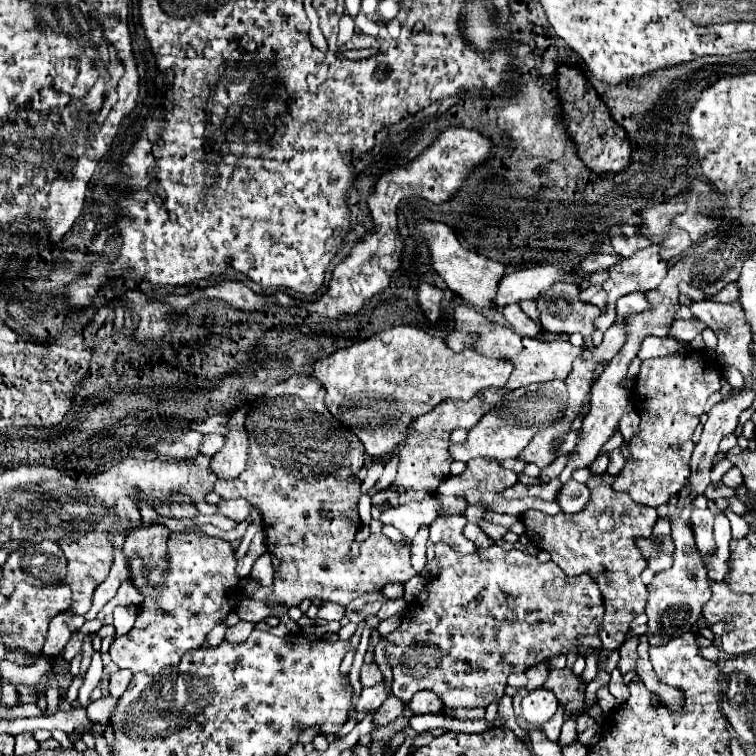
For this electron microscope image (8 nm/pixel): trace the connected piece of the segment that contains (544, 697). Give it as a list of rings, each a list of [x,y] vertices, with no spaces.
[[[544,685],[528,691],[528,695],[522,699],[522,715],[528,723],[534,727],[542,727],[558,709],[558,699],[548,691]]]

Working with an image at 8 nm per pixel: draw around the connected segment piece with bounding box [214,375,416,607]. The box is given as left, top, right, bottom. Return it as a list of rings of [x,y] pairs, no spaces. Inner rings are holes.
[[[294,375],[272,385],[264,395],[256,397],[246,415],[246,431],[250,439],[248,467],[236,479],[216,479],[214,483],[214,493],[218,493],[222,499],[242,497],[262,513],[266,547],[272,555],[280,557],[280,567],[276,573],[278,591],[274,591],[268,603],[286,603],[288,607],[294,607],[306,597],[318,597],[322,601],[348,605],[362,593],[380,593],[378,589],[382,589],[386,583],[406,583],[412,575],[416,575],[410,565],[410,547],[398,545],[382,533],[372,533],[364,543],[360,543],[360,555],[355,559],[346,559],[354,535],[360,529],[357,504],[362,494],[360,482],[350,479],[356,479],[356,473],[362,469],[364,451],[352,451],[356,445],[360,445],[360,441],[348,427],[330,415],[324,395],[326,391],[322,383],[318,383],[314,377]],[[288,459],[308,461],[302,465],[302,461],[292,463]]]

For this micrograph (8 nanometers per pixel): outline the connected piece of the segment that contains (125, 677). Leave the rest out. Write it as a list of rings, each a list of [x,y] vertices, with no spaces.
[[[126,669],[116,671],[116,673],[110,677],[110,695],[118,699],[118,697],[122,695],[122,691],[128,687],[130,679],[132,679],[132,673],[130,673],[130,671],[126,671]]]

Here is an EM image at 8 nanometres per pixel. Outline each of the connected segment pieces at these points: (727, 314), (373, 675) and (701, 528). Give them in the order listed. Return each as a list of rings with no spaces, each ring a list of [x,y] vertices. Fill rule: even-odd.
[[[692,301],[690,311],[696,319],[700,319],[702,323],[706,323],[706,327],[710,327],[716,337],[718,337],[718,347],[716,347],[716,359],[722,365],[734,365],[742,375],[744,381],[750,383],[750,375],[752,375],[752,359],[750,359],[750,351],[748,351],[748,343],[752,339],[750,333],[750,325],[744,319],[744,311],[740,307],[740,303],[716,303],[716,301]]]
[[[364,663],[360,671],[360,683],[362,687],[374,687],[376,683],[382,681],[382,673],[376,663]]]
[[[694,509],[690,527],[694,533],[694,541],[698,547],[698,553],[702,555],[702,561],[708,561],[716,553],[716,541],[712,535],[712,513],[710,509]]]

